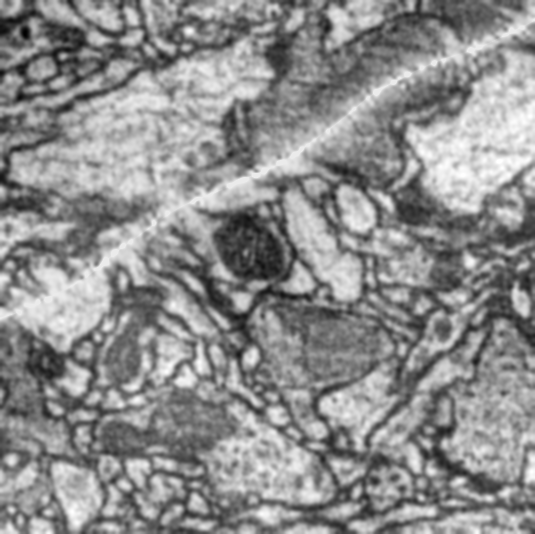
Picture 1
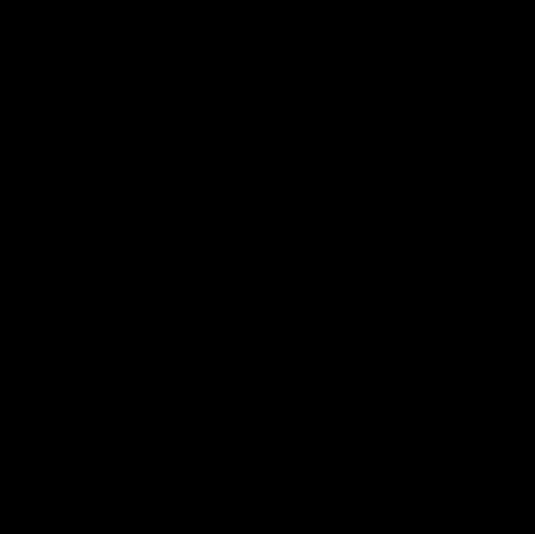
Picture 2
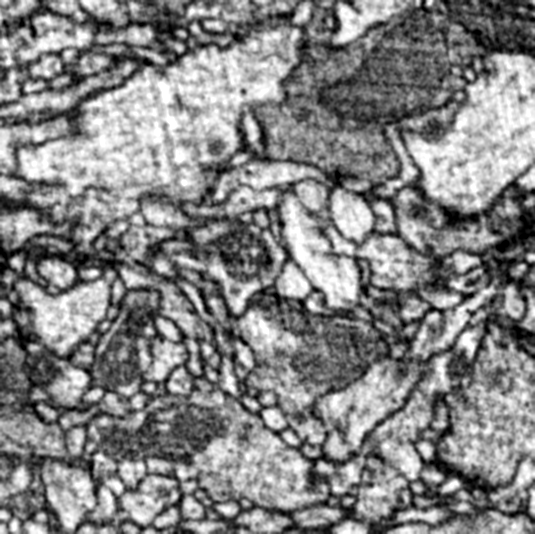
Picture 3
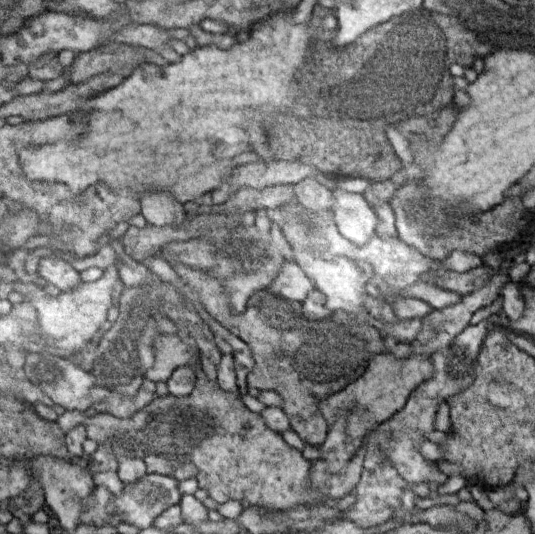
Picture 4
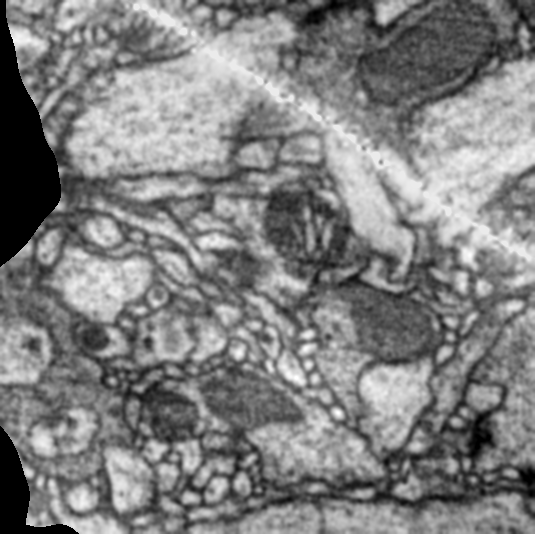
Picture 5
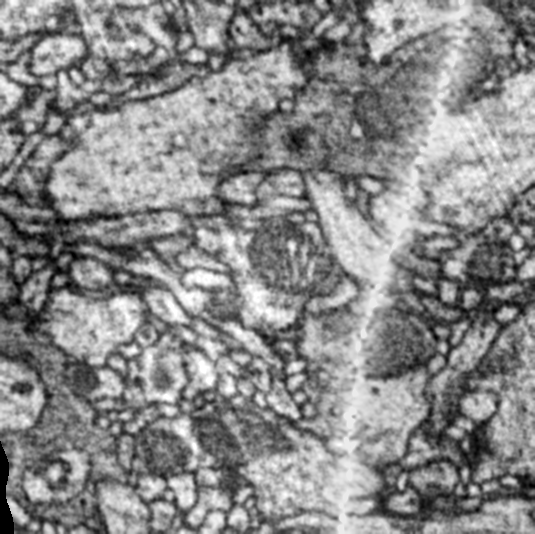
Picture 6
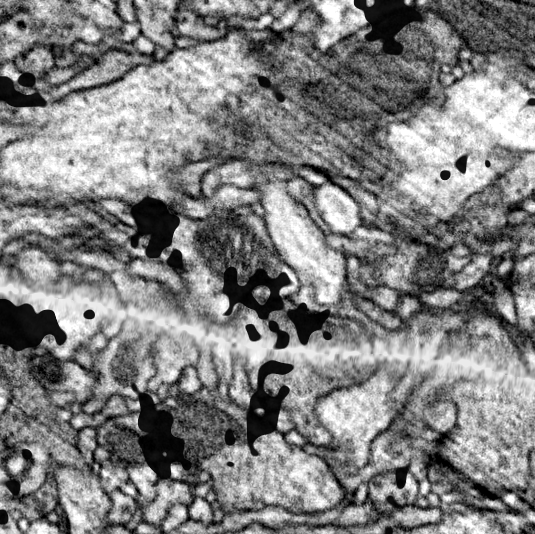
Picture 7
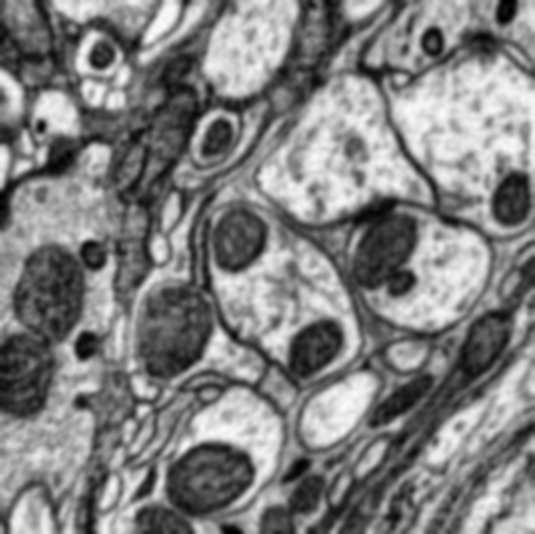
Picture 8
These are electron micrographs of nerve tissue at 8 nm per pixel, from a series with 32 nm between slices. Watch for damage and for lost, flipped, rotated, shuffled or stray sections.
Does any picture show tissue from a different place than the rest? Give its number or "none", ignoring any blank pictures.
8

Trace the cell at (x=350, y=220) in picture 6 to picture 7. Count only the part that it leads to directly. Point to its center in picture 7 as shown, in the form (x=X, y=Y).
(x=299, y=241)

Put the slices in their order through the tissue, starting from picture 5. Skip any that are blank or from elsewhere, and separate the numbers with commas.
5, 6, 7, 1, 3, 4

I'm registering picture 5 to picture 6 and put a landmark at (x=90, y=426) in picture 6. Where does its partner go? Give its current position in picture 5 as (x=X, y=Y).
(x=98, y=385)

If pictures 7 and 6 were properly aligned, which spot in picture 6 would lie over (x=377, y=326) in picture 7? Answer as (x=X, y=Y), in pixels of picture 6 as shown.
(x=437, y=317)

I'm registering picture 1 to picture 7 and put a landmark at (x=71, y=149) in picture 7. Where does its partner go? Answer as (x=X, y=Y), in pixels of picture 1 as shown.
(x=75, y=154)

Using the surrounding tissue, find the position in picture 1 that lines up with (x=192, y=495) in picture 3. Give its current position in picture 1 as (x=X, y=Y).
(x=198, y=492)

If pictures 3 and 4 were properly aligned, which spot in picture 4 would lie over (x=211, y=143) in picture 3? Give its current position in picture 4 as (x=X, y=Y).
(x=211, y=143)

